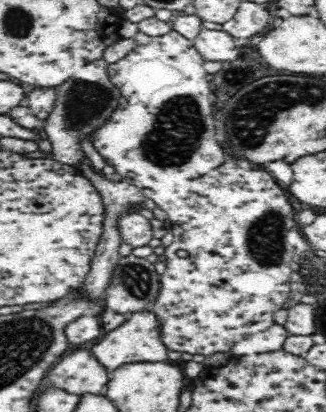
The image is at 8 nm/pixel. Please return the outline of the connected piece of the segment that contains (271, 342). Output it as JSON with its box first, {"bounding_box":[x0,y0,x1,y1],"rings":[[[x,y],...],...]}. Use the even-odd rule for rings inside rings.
{"bounding_box":[231,324,289,357],"rings":[[[274,324],[269,330],[255,333],[237,342],[231,351],[233,356],[237,357],[282,350],[289,334],[283,325]]]}

